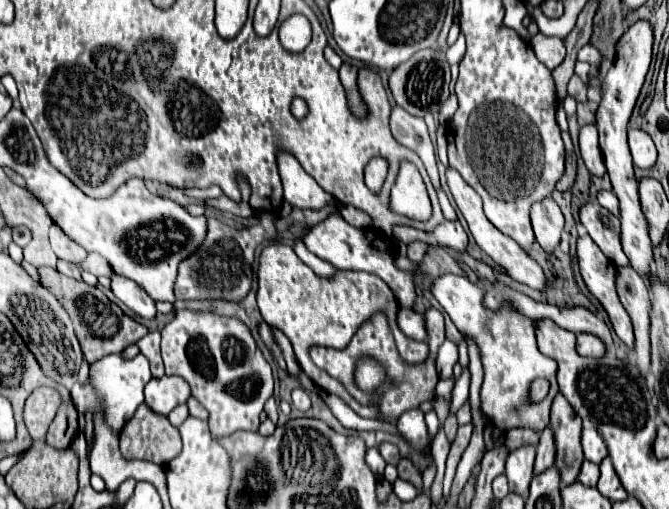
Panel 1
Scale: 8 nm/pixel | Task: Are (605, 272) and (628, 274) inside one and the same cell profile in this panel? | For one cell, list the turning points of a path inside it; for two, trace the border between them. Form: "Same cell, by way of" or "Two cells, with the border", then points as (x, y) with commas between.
Two cells, with the border (618, 267), (616, 275), (617, 292), (621, 299), (621, 304), (625, 307), (626, 313), (633, 323), (634, 346), (631, 350)

